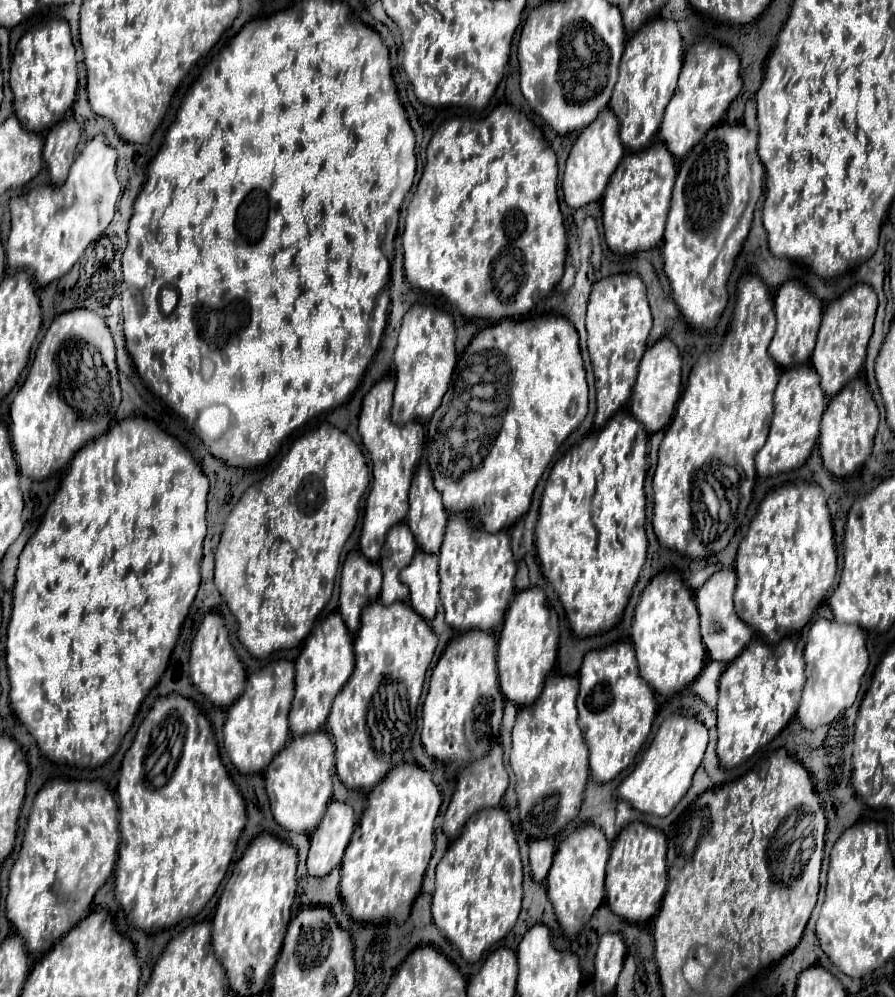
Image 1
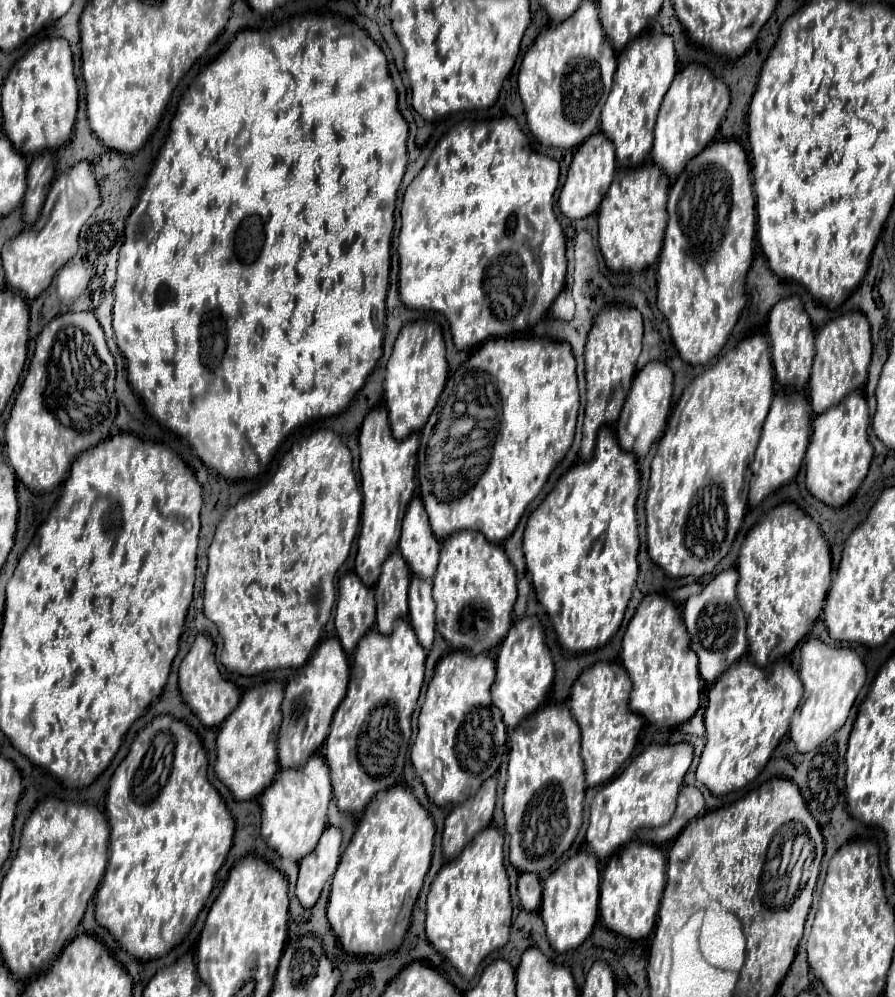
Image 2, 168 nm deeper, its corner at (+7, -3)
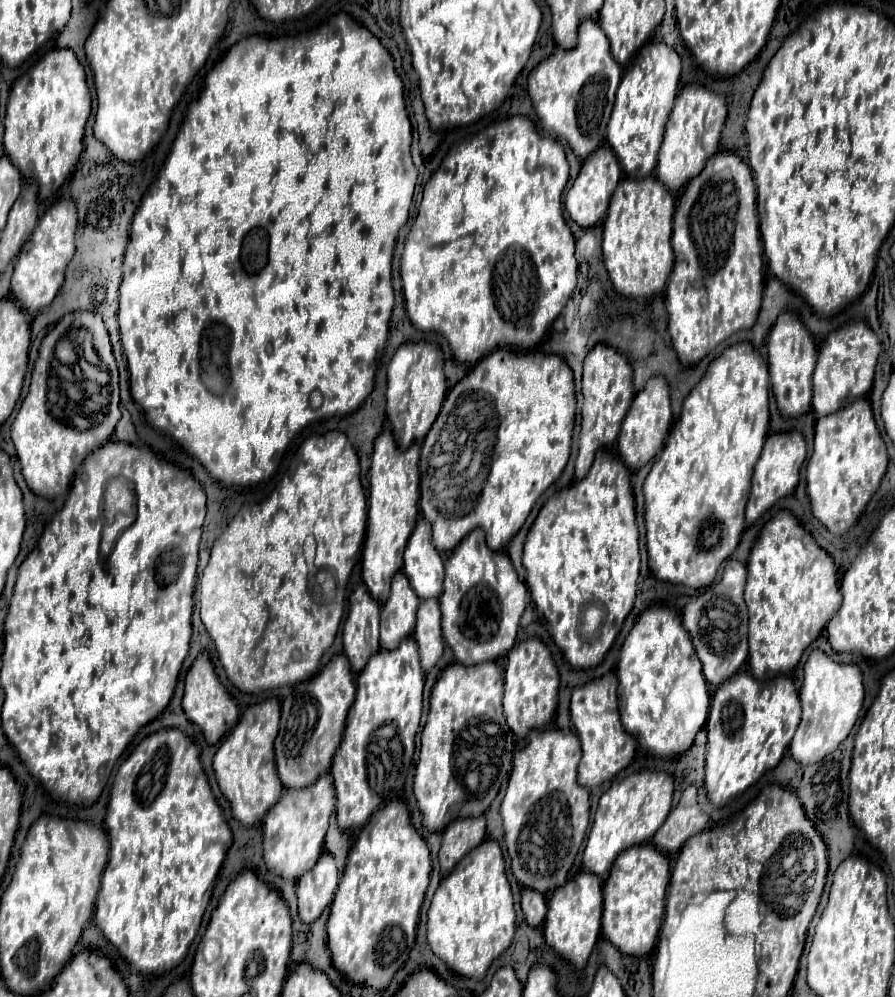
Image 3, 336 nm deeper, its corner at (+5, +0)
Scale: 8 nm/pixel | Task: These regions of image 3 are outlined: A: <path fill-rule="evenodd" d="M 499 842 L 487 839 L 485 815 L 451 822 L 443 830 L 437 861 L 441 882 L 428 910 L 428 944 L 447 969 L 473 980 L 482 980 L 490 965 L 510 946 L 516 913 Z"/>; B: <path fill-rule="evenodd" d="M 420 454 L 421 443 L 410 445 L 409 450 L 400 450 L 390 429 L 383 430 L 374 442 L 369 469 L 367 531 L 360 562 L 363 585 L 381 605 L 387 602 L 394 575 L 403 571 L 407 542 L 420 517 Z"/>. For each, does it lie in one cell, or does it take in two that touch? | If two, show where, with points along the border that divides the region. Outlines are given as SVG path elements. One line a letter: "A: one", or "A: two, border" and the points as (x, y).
A: two, border (486, 839), (474, 847), (442, 878)
B: one

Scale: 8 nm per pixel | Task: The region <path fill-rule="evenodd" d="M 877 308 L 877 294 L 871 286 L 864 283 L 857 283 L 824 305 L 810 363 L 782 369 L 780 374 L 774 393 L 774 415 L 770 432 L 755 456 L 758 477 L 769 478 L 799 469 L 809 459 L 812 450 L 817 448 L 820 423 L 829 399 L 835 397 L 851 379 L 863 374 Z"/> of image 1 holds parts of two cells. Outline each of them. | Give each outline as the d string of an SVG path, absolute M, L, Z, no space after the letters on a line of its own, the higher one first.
M857 283L852 289L844 291L840 297L824 305L810 365L815 367L821 389L828 399L835 397L851 379L863 374L877 308L877 294L871 286L864 283Z
M807 363L782 369L774 393L774 415L770 432L755 456L756 475L760 478L777 476L801 468L817 448L820 423L828 405L828 396L823 393L815 367Z

